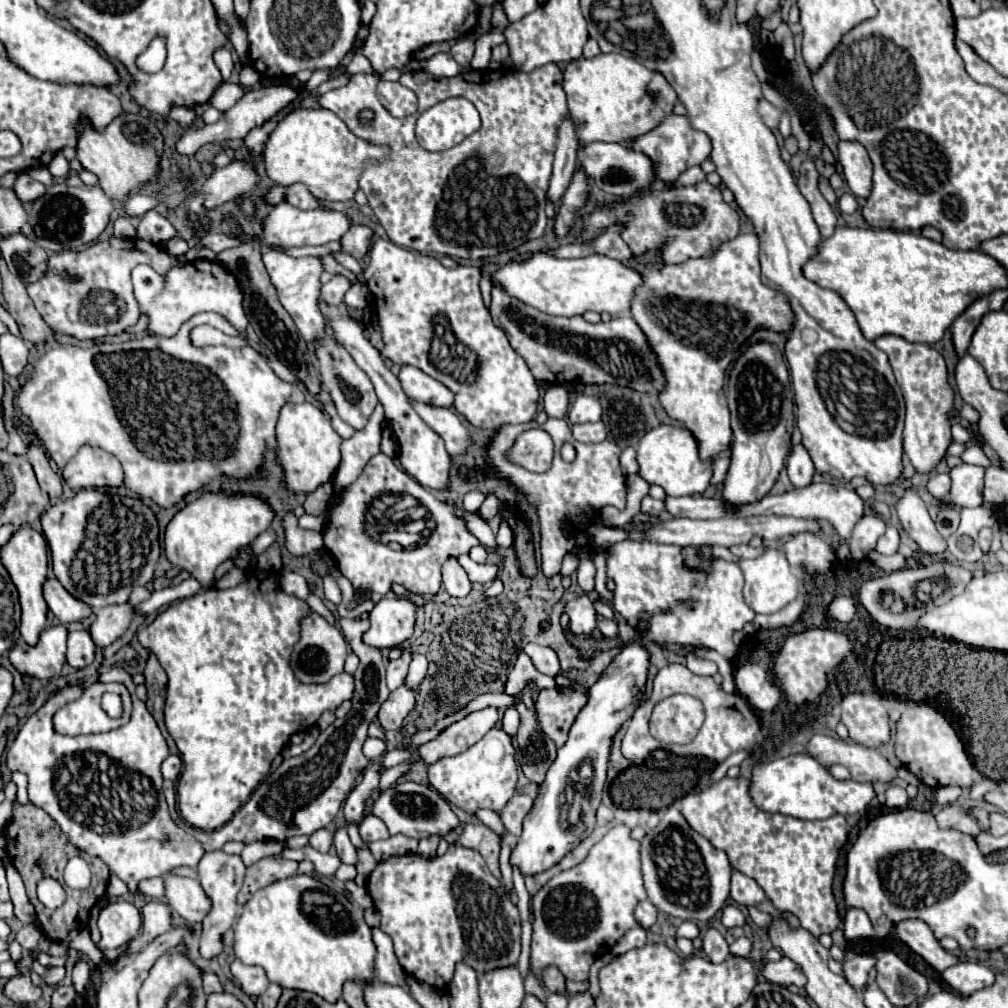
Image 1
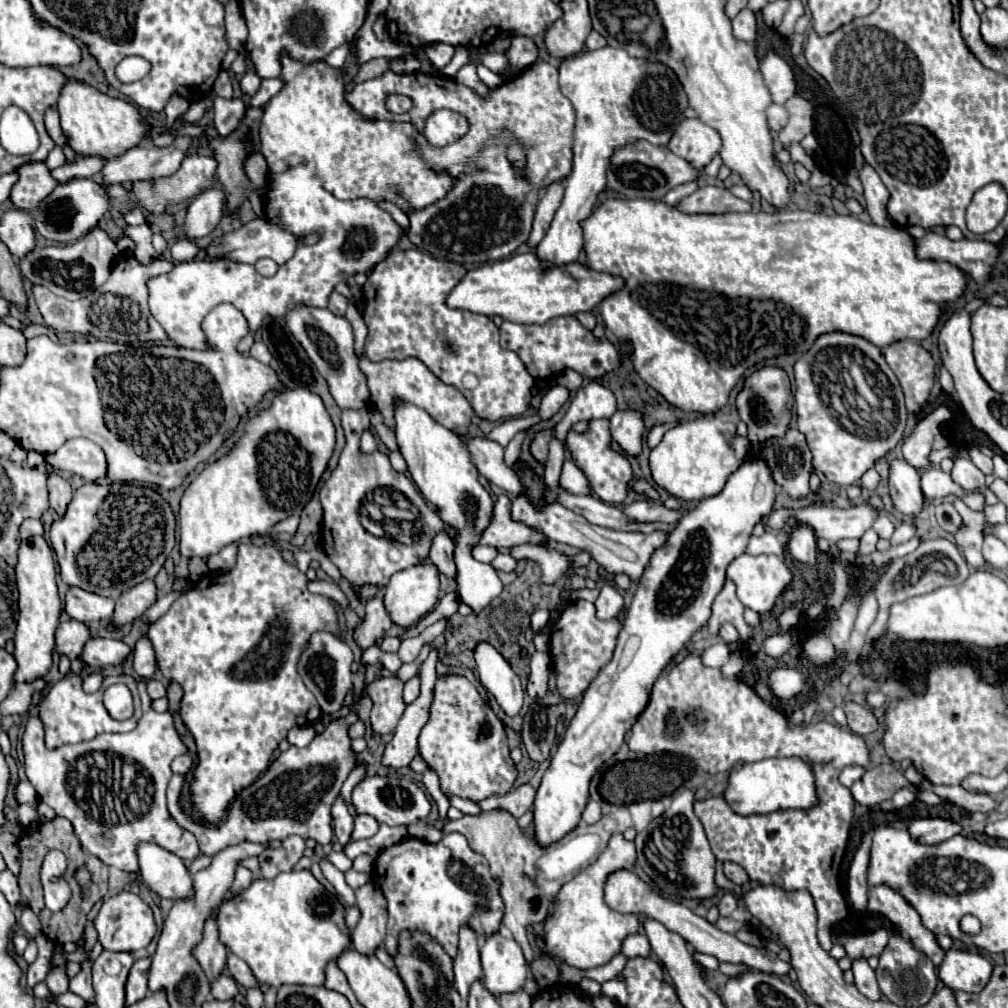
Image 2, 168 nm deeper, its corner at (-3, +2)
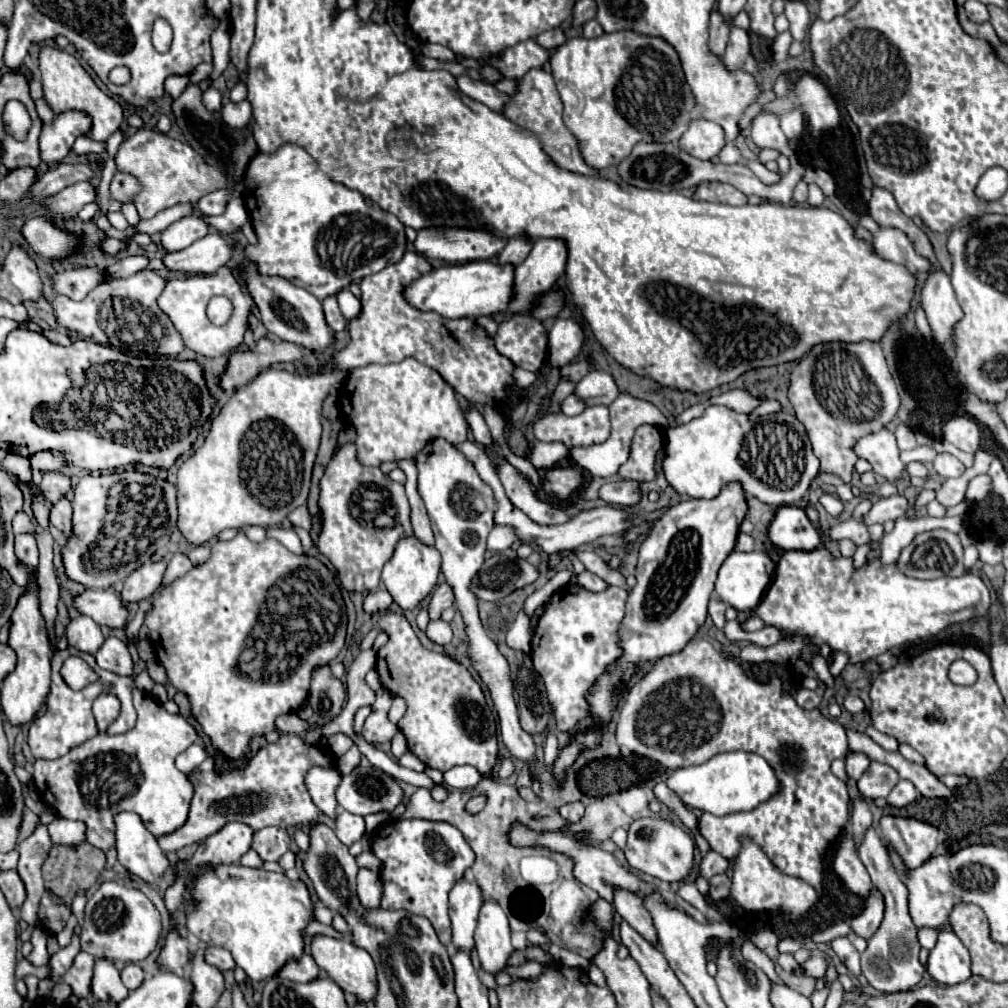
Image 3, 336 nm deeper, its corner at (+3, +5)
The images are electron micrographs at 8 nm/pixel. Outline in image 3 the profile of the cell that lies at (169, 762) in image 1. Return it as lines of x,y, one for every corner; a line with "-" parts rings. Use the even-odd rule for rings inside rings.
191,744
185,752
181,752
181,754
177,756
175,766
177,766
181,772
189,774
189,772
193,772
205,758
207,758
207,752
205,752
203,744

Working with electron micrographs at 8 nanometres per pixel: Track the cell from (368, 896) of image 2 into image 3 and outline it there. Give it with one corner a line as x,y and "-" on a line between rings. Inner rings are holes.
361,868
357,874
357,896
363,908
379,908
381,896
383,896
383,886
381,886
381,876
379,872
371,872

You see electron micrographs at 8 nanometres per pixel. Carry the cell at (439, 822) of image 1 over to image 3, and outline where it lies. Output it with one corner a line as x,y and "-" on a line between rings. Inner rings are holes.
359,766
343,776
337,788
337,802
343,810
359,816
393,812
405,800
399,782
373,766

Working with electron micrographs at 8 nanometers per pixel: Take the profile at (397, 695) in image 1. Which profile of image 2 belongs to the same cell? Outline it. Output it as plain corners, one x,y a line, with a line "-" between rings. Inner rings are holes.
395,675
387,679
375,679
367,685
367,693
373,699
371,729
379,735
393,733
403,711
403,681

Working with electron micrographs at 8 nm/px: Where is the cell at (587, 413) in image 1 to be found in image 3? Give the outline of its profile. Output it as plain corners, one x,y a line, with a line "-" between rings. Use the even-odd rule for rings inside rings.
591,370
575,386
575,396
579,396
579,400
583,400
587,406
609,406
619,396
619,390
615,380
607,372

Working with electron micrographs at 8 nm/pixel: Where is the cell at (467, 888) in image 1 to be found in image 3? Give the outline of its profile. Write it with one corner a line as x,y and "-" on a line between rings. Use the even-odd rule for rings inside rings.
393,820
375,834
371,848
383,862
381,908
403,908
411,914
425,916
433,924
439,940
449,946
451,924
447,918
447,894
455,886
455,880
459,880
459,876
465,876
465,872
475,862
475,854
471,852
463,834
447,822

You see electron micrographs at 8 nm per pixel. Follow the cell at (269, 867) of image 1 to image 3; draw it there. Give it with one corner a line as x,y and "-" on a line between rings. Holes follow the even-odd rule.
263,828
255,832
251,848
267,862
279,862
281,856
289,850
291,836
283,828

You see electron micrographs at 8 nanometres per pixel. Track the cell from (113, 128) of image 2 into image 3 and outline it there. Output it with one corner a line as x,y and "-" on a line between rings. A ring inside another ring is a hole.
43,48
39,52
39,68
41,68
45,102
53,112
69,112
69,110
87,112
91,116
91,128
87,132
87,138
97,142
107,142
107,138
119,130
123,122
123,108
91,80
91,76
85,72
85,68
79,64
75,56
57,48

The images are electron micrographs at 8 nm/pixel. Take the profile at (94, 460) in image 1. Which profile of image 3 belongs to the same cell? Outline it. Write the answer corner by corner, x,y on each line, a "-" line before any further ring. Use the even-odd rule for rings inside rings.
47,450
47,452
37,452
35,456
31,456
29,458
31,460
31,466
33,468
39,468
41,472
53,472
53,470
63,470
67,464
69,464
69,460
67,460
67,456
63,456
63,452
51,452
51,450

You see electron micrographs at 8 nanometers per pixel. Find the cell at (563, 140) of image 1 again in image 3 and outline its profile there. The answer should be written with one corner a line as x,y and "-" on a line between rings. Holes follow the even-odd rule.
515,236
515,238
511,238
511,240
507,242
507,246
501,250
499,262
501,262
501,264
519,266
519,264
527,258
531,246
533,246
533,240
527,240
527,236

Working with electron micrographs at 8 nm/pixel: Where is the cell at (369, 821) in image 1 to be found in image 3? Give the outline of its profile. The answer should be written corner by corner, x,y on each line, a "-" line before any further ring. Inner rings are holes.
341,810
335,824
337,824
335,834
337,834
337,838
339,838
345,846
351,846
353,842
361,840
361,836
365,834
365,820
363,820
363,816
355,816
355,814
351,814
351,812

